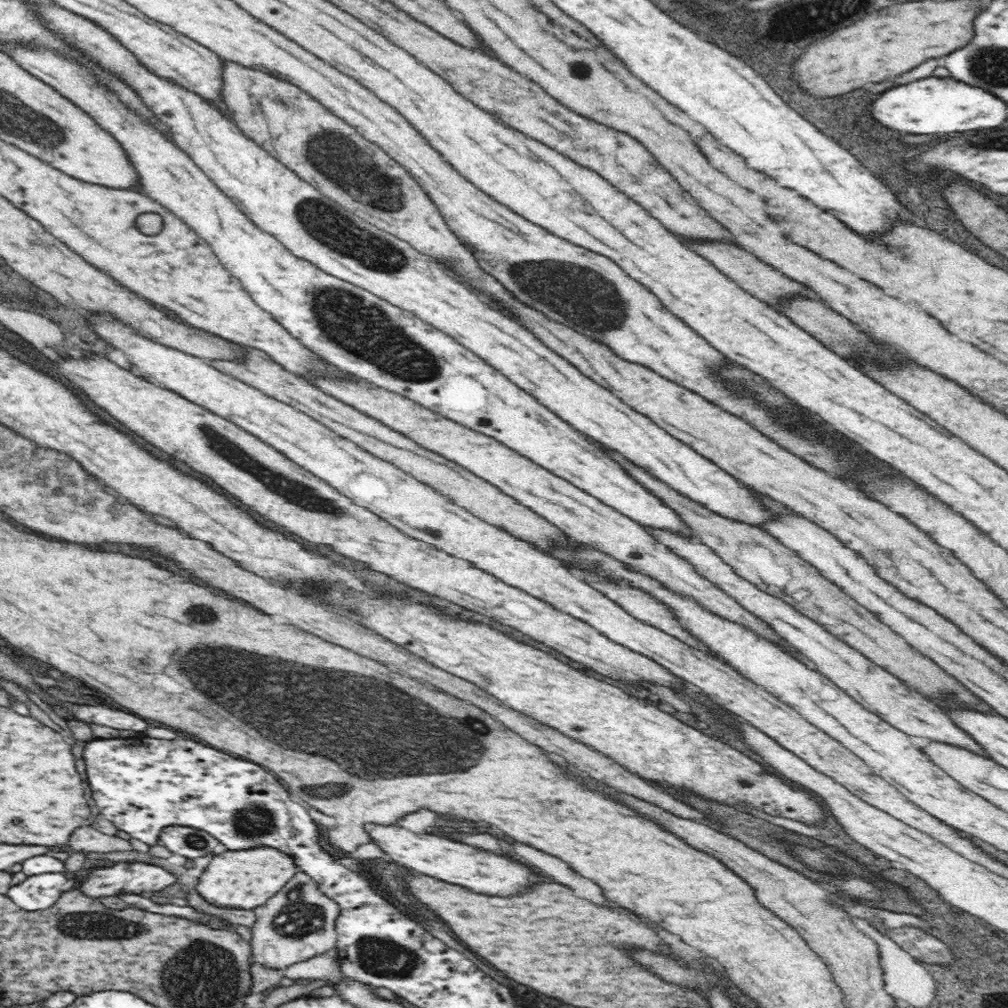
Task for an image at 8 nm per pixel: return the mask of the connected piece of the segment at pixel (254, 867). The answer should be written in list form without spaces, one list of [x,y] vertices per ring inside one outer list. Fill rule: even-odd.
[[[252,848],[252,852],[224,852],[214,856],[200,876],[196,890],[204,900],[219,908],[254,910],[266,904],[298,871],[290,855],[276,848]]]

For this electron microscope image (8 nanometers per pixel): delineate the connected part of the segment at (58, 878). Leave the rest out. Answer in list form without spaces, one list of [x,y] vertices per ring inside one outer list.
[[[61,872],[28,876],[22,884],[8,888],[8,896],[24,911],[46,910],[56,904],[69,883],[70,877]]]

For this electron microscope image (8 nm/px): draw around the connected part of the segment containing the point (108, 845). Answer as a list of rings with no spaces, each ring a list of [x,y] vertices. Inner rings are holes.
[[[80,826],[72,832],[70,836],[70,842],[66,846],[60,846],[58,850],[66,852],[82,852],[84,855],[90,853],[111,853],[119,851],[134,851],[129,841],[121,840],[118,836],[108,836],[108,834],[102,834],[98,832],[96,828],[92,826]]]

